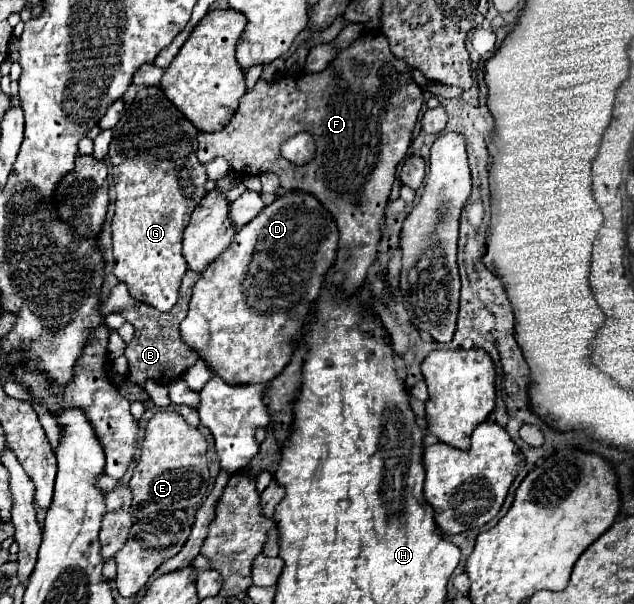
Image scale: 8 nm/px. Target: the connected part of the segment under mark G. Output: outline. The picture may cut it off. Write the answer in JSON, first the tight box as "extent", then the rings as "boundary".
{"extent":[109,86,207,312],"boundary":[[[143,86],[131,104],[125,106],[123,118],[113,128],[113,140],[109,146],[109,162],[113,166],[115,182],[115,216],[113,230],[113,274],[127,284],[131,296],[161,312],[173,308],[179,296],[181,278],[187,272],[187,262],[181,254],[183,230],[195,210],[205,198],[207,172],[197,158],[199,130],[179,112],[179,108],[165,98],[161,86]]]}

